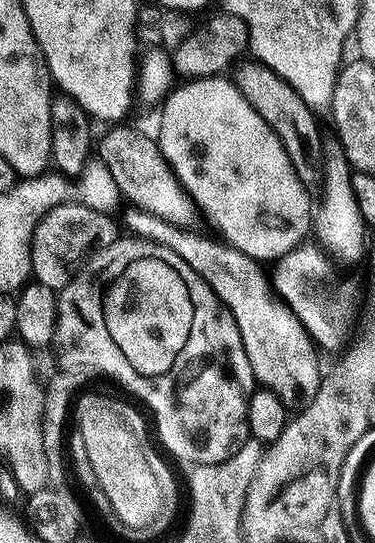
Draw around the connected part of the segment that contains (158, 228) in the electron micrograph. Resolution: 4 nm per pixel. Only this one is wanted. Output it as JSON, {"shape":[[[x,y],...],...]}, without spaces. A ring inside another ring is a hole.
{"shape":[[[131,208],[128,211],[121,222],[131,229],[128,231],[134,237],[156,242],[177,252],[177,256],[181,256],[193,272],[201,275],[229,308],[233,320],[237,320],[241,344],[245,344],[245,356],[249,356],[249,368],[253,368],[256,383],[275,393],[289,408],[299,408],[312,402],[321,381],[316,343],[301,320],[297,320],[289,304],[275,293],[268,271],[266,274],[259,267],[262,266],[260,259],[245,256],[222,241],[213,242],[201,234],[191,234],[195,232],[173,226],[144,210]]]}

